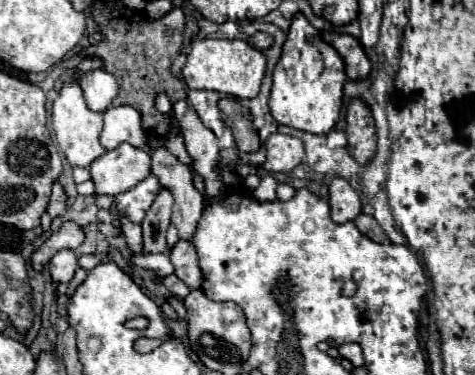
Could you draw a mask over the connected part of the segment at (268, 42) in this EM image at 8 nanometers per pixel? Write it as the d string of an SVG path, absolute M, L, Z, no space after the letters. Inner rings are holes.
M255 33L255 35L251 35L251 39L249 39L257 49L267 49L267 47L271 47L273 45L273 37L269 35L269 33Z

